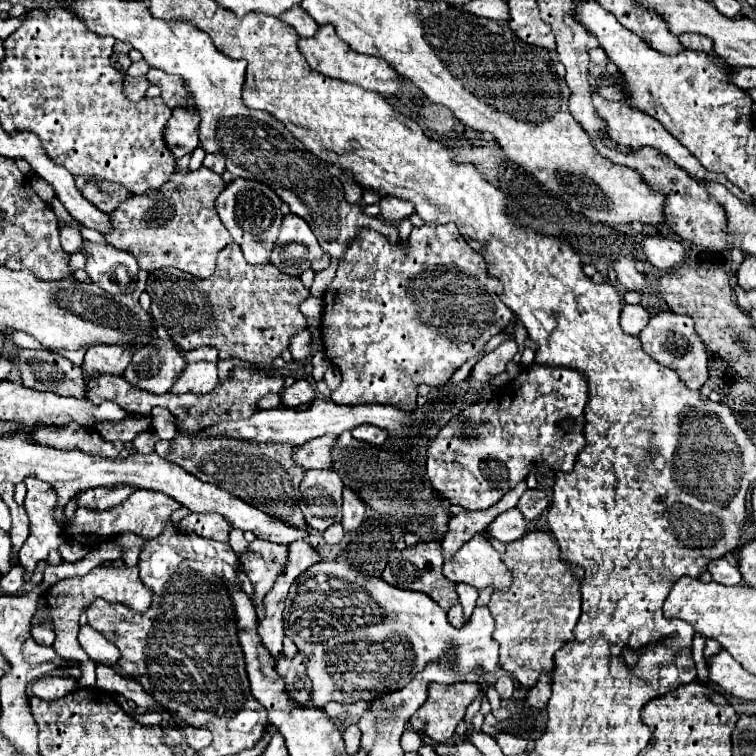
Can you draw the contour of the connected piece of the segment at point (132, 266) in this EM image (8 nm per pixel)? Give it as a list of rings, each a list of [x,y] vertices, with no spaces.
[[[82,241],[78,247],[86,255],[84,271],[106,293],[132,293],[138,281],[138,263],[132,253],[124,249],[116,249],[108,243],[92,243]]]

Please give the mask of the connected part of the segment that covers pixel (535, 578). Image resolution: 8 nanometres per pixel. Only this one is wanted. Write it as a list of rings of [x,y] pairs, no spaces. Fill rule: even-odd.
[[[530,531],[522,539],[512,541],[506,545],[506,553],[502,559],[512,573],[512,585],[508,591],[494,591],[490,599],[490,611],[496,619],[496,629],[492,639],[500,645],[500,667],[514,675],[516,681],[524,687],[534,687],[540,671],[554,669],[554,653],[566,643],[574,639],[574,627],[580,619],[580,577],[582,569],[568,567],[560,559],[560,547],[556,545],[554,537],[544,531]]]

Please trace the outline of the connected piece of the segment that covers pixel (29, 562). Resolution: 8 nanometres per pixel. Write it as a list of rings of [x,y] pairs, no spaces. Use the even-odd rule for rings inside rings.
[[[34,477],[26,479],[24,483],[28,487],[24,509],[30,517],[30,537],[22,545],[18,557],[20,567],[24,567],[24,577],[30,581],[36,563],[44,561],[50,549],[58,549],[66,537],[62,527],[52,517],[56,507],[56,491],[48,483]]]

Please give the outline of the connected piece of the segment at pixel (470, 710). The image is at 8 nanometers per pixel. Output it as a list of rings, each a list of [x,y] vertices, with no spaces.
[[[481,686],[480,694],[477,696],[477,698],[467,707],[466,714],[464,717],[464,721],[466,725],[469,728],[469,731],[464,735],[465,740],[469,740],[470,738],[470,730],[472,730],[474,727],[472,725],[472,718],[474,716],[474,712],[478,712],[480,710],[481,701],[483,698],[483,688]]]

